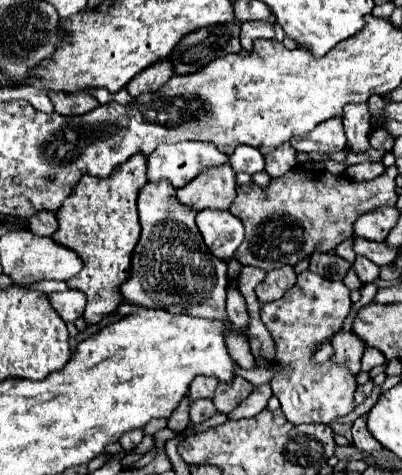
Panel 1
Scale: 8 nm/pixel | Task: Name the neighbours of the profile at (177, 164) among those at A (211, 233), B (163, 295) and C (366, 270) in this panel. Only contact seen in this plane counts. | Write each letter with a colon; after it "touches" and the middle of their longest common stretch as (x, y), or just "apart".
A: apart
B: touches (165, 180)
C: apart

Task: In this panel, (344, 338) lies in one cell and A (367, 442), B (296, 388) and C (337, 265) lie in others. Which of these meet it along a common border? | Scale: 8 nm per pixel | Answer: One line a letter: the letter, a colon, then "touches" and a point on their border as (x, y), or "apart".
A: apart
B: touches (343, 365)
C: apart

